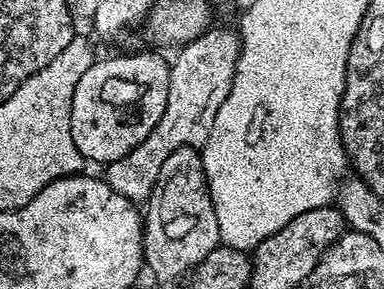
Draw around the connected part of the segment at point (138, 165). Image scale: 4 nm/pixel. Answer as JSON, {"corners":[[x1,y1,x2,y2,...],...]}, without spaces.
{"corners":[[210,27,191,43,176,50,177,58,172,58,169,67,169,90,167,107,155,123,151,135,139,143,126,157,110,161,104,166,103,180,119,195,134,203,148,202,151,191,159,179,163,159,179,147,192,145,200,147,211,135,212,121,219,111,223,99,227,99,233,76,237,70,237,60,241,54,241,39,229,29]]}

